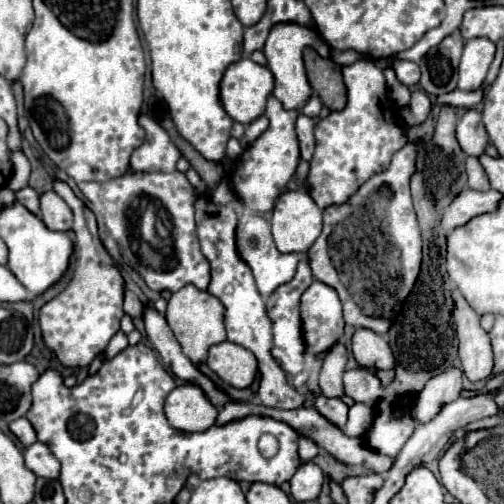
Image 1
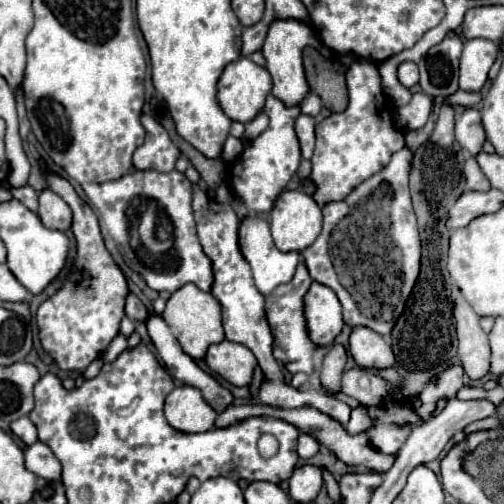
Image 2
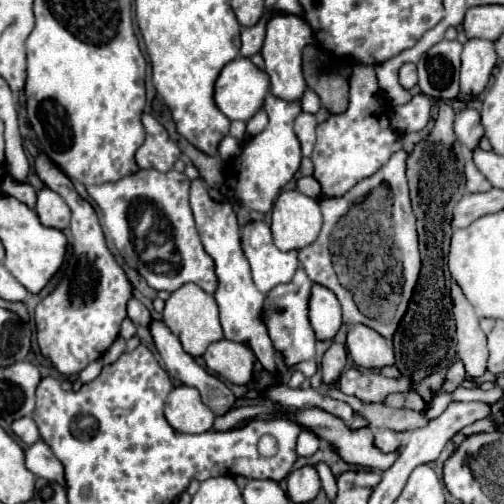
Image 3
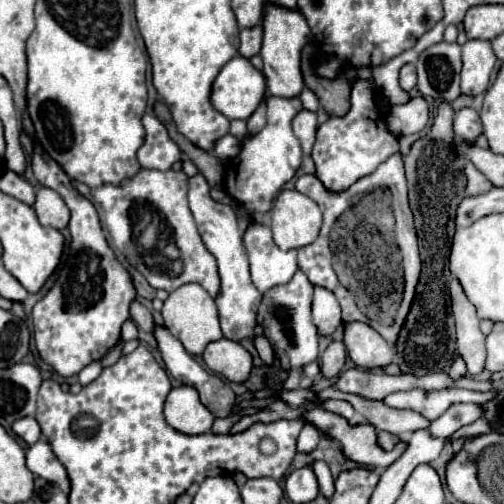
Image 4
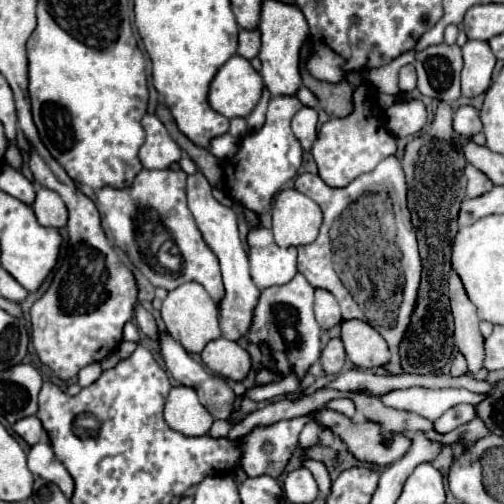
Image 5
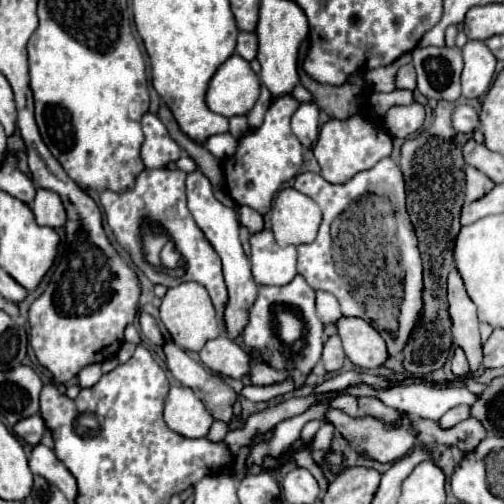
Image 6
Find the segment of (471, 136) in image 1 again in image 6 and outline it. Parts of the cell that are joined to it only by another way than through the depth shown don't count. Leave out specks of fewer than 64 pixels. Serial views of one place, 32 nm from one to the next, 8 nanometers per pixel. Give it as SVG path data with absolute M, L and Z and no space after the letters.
M466 104L456 106L454 114L452 114L452 126L460 134L472 134L472 132L476 132L478 126L480 126L476 110L470 108L470 106L466 106Z

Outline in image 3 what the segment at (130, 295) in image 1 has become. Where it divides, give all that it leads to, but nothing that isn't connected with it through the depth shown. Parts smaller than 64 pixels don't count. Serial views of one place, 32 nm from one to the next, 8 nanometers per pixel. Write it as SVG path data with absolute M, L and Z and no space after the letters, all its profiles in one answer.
M132 296L132 298L128 300L128 318L130 318L134 324L140 324L140 326L148 326L150 320L152 320L148 308L146 308L136 296Z

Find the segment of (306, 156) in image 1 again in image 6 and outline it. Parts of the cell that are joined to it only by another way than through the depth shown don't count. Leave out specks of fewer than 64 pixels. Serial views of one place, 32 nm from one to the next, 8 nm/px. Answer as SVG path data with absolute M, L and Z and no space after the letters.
M302 102L292 116L292 132L302 142L304 148L310 148L318 138L318 108L316 104Z

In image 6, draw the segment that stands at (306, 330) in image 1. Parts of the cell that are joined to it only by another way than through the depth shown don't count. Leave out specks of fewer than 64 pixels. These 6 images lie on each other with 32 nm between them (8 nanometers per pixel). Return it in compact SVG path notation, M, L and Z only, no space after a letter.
M324 290L316 292L316 312L318 312L324 326L336 324L342 318L338 300L330 292L324 292Z

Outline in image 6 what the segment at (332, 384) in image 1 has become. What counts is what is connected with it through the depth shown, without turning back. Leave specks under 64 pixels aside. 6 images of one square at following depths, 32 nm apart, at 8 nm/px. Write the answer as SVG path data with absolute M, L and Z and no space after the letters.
M330 336L328 342L324 344L324 352L322 352L322 364L326 368L326 372L336 372L342 368L344 364L344 350L342 350L342 342L340 336Z

